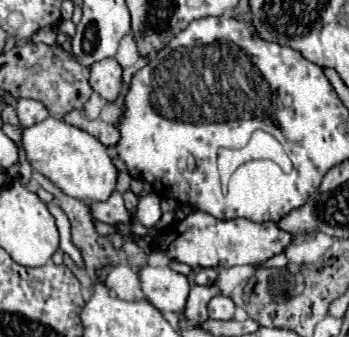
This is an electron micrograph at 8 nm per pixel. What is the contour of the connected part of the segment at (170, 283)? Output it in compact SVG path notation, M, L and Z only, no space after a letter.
M146 266L140 270L140 282L146 298L158 310L172 310L176 314L184 312L188 300L188 278L174 272L172 268Z

